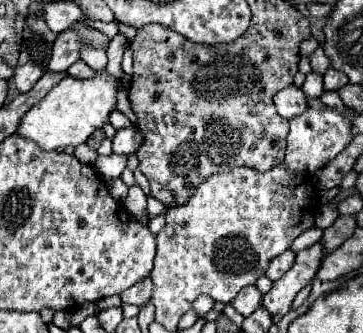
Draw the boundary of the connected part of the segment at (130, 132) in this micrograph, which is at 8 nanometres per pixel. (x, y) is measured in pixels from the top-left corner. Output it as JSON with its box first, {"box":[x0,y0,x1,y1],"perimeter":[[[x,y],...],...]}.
{"box":[113,126,143,156],"perimeter":[[[129,126],[125,130],[119,130],[113,138],[113,152],[121,154],[121,156],[129,156],[135,154],[137,148],[143,144],[143,136],[141,130],[135,126]]]}

